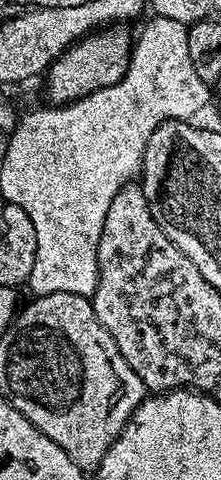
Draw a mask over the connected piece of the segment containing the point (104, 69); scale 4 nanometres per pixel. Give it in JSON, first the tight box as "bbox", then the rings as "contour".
{"bbox":[48,24,134,104],"contour":[[[109,24],[98,28],[91,34],[73,43],[69,49],[64,50],[48,68],[49,102],[53,104],[66,104],[85,98],[91,92],[107,88],[119,80],[129,67],[129,55],[133,53],[134,35],[129,35],[130,27],[125,24]]]}

